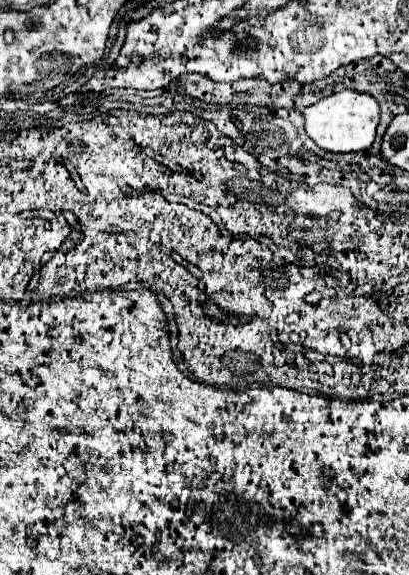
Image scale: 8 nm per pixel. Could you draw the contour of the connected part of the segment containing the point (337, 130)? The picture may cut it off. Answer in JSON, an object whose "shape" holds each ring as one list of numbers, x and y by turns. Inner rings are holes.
{"shape":[[355,90,335,92,317,104,311,104,301,110,305,120,307,136,327,152,347,154,367,150,375,140,375,128,379,122,379,104,371,94,361,94]]}

